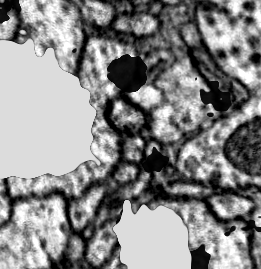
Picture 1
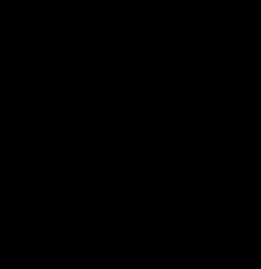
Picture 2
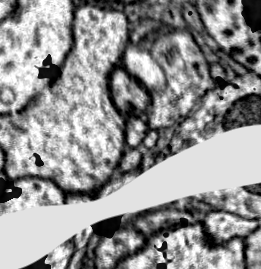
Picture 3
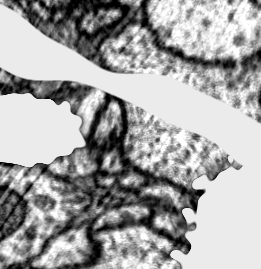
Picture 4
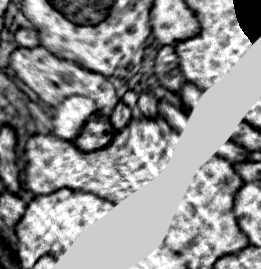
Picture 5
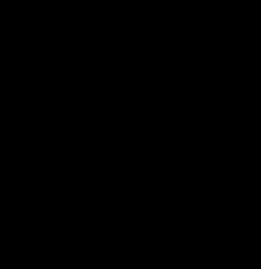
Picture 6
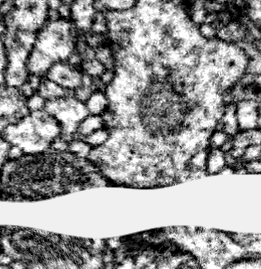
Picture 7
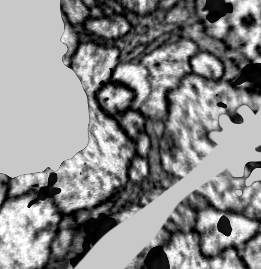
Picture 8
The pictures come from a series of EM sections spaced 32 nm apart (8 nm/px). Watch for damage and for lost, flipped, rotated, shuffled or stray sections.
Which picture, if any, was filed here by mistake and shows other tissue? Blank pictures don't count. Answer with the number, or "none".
7

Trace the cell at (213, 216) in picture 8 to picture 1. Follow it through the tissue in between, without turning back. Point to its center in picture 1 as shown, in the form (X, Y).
(226, 207)

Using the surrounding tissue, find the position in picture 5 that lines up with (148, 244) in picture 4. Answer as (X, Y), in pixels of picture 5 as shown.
(206, 75)

